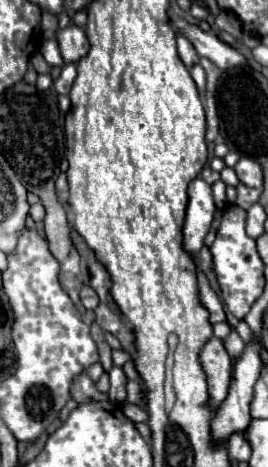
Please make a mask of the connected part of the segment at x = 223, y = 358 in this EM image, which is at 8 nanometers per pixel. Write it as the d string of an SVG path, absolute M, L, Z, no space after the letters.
M210 338L200 352L200 362L208 376L210 404L220 406L228 396L228 388L232 380L232 360L224 348L224 340Z

